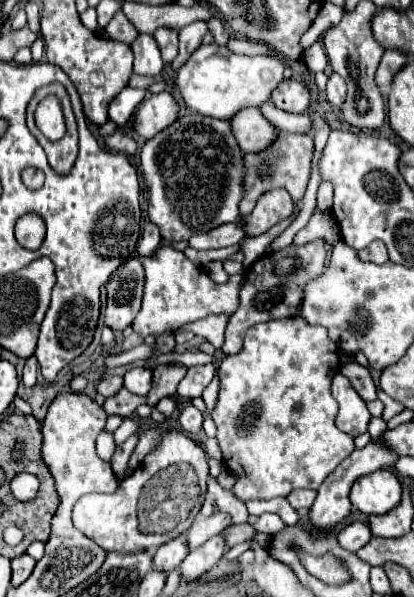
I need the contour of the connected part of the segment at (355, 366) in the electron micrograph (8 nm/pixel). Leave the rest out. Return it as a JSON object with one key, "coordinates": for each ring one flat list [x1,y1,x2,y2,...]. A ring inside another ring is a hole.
{"coordinates":[[353,361,353,363,347,363,347,365,341,365,341,373,345,373,345,377,351,381,353,389,361,395,363,401,377,399,377,387,375,387,371,371,367,367]]}

